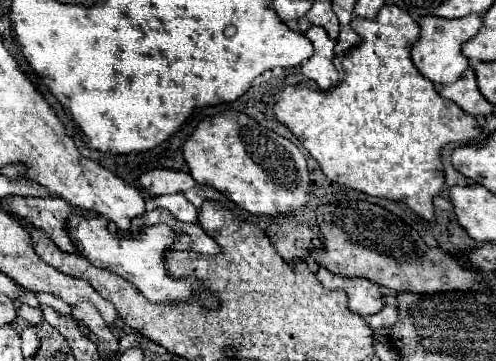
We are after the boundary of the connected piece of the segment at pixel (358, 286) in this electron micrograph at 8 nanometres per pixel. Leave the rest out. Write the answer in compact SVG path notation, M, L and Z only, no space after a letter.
M320 267L316 277L330 291L334 291L334 289L346 291L348 299L350 299L350 309L354 313L360 313L362 317L374 315L374 313L382 311L382 307L384 307L382 287L372 283L372 281L368 281L368 279L362 279L362 277L340 277L340 275L330 273L326 267Z

